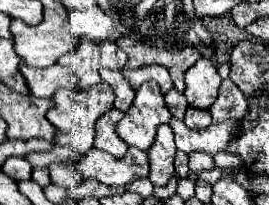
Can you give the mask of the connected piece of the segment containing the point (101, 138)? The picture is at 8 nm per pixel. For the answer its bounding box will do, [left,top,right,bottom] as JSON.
[95,109,127,159]

